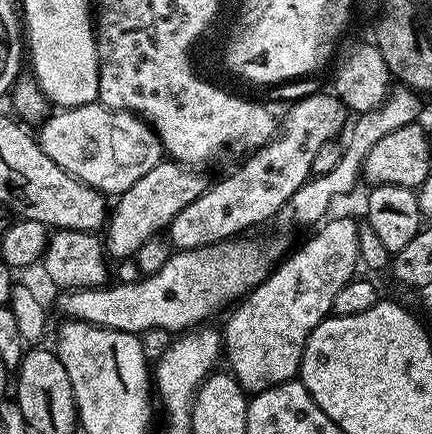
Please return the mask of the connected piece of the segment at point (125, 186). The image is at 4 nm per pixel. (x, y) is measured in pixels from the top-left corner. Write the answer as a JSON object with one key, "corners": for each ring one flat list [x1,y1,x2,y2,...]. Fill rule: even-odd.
{"corners":[[99,102,53,111,39,125,38,139,41,150,50,154,62,170,105,194,130,190,130,186,134,186,142,174,150,174,165,155,160,137,145,120,135,112,116,112]]}

